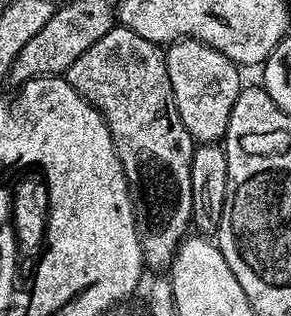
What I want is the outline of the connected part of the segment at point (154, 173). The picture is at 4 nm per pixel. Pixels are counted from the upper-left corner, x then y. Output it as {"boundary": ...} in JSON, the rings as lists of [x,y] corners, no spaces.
{"boundary":[[[116,24],[109,32],[105,32],[105,36],[101,36],[101,40],[97,40],[97,44],[93,44],[93,48],[89,48],[89,52],[73,60],[65,77],[69,85],[107,121],[115,151],[119,154],[127,177],[144,263],[148,267],[170,267],[171,261],[175,259],[175,253],[179,251],[179,245],[188,237],[193,226],[190,162],[197,146],[185,124],[181,124],[181,116],[175,107],[173,84],[169,80],[164,47],[158,42],[145,40],[145,36],[137,36],[137,32],[129,28]]]}

